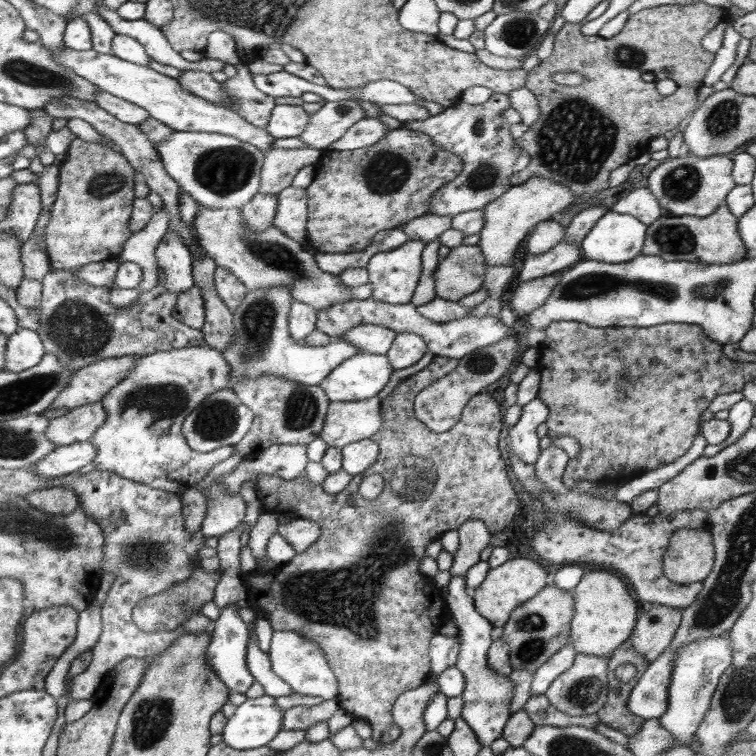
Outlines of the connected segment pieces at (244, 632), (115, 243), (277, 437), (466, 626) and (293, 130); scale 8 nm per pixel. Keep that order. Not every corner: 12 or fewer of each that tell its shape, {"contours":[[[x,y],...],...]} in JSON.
{"contours":[[[234,606],[211,625],[207,666],[230,693],[255,680],[249,630]],[[76,138],[45,240],[52,269],[112,260],[132,236],[135,171]],[[278,376],[232,391],[254,414],[236,454],[308,445],[324,426],[319,387]],[[464,577],[444,597],[459,629],[461,718],[480,746],[501,738],[514,684],[490,670],[493,627]],[[278,104],[265,130],[296,138],[310,118],[300,106]]]}

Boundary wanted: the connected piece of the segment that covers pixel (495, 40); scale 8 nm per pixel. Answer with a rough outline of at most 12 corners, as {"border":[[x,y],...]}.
{"border":[[509,11],[485,28],[485,49],[522,59],[550,32],[536,12]]}

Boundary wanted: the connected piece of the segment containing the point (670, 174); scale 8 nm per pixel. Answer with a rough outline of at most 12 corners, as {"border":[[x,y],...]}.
{"border":[[725,155],[662,160],[648,176],[665,217],[705,217],[737,186]]}

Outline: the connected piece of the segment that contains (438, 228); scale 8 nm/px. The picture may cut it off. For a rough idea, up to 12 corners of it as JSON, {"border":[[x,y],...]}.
{"border":[[426,214],[401,229],[425,246],[452,227],[452,217]]}

